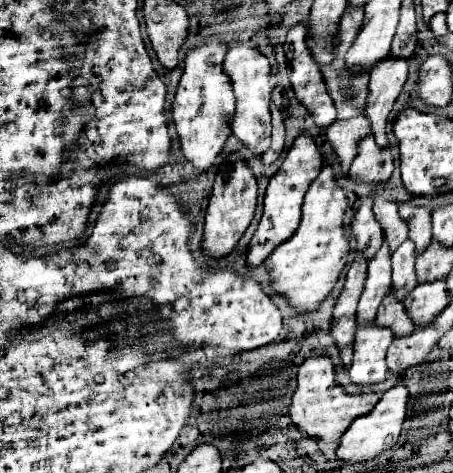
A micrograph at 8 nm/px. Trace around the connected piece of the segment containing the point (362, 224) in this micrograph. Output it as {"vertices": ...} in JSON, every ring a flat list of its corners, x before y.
{"vertices":[[367,198,357,210,355,220,351,224,351,232,355,236,355,250,361,252,365,260,371,260,375,256,375,250,379,250,379,244,383,244,383,230,375,220,371,206,373,200]]}

